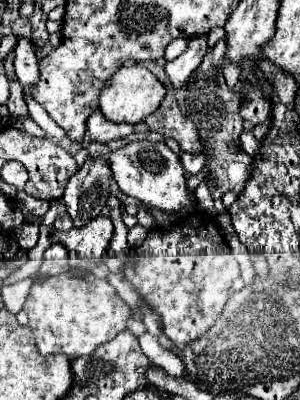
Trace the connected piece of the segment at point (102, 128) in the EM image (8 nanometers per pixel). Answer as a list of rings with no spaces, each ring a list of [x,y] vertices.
[[[100,111],[92,113],[86,121],[86,135],[98,143],[108,143],[114,139],[124,139],[134,131],[132,125],[116,125],[112,121],[106,121]]]

